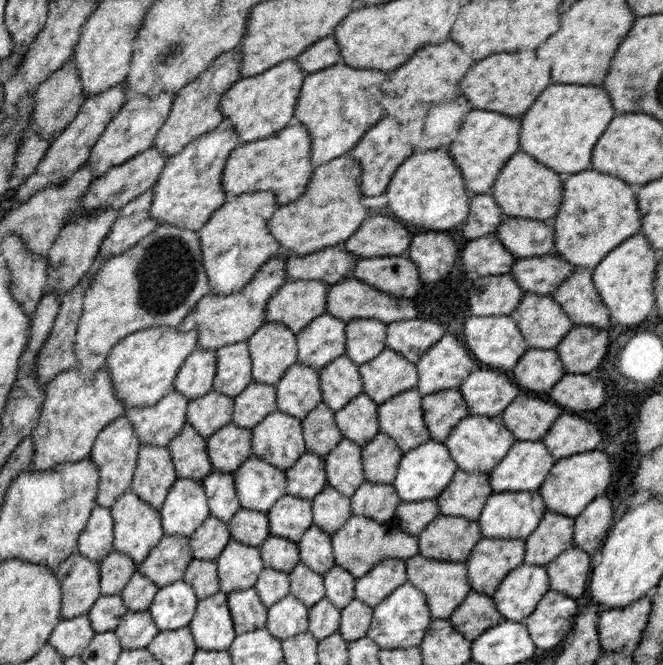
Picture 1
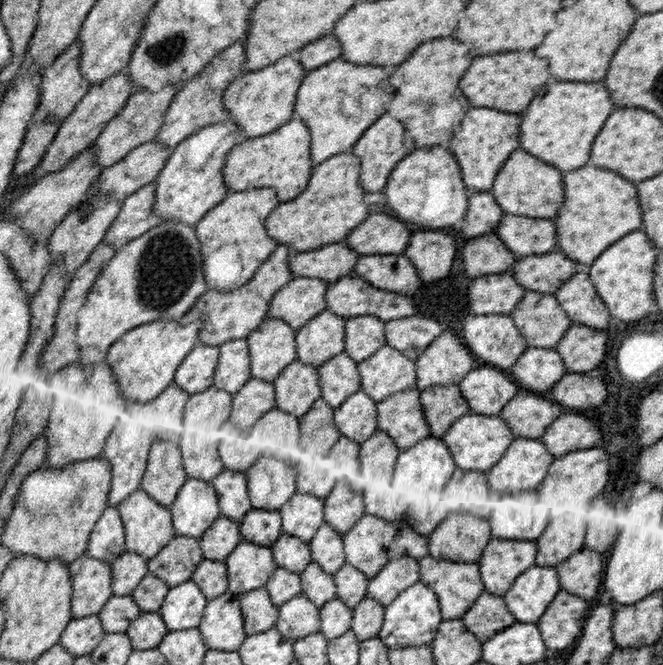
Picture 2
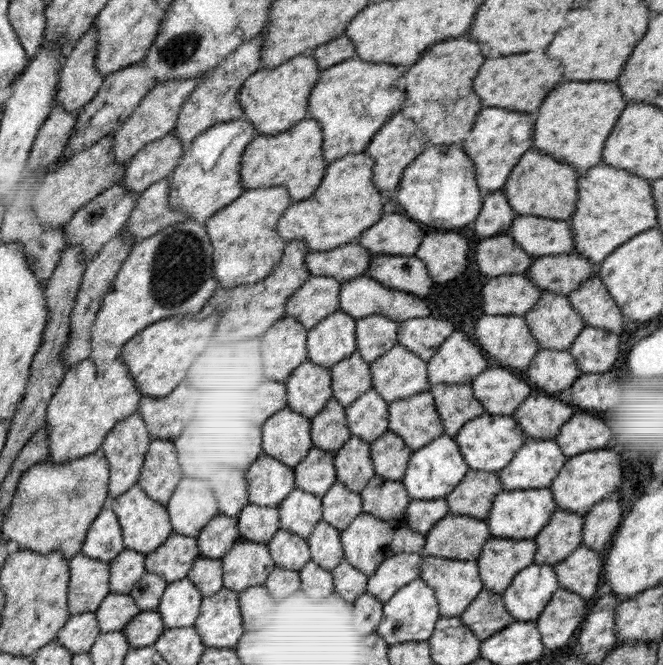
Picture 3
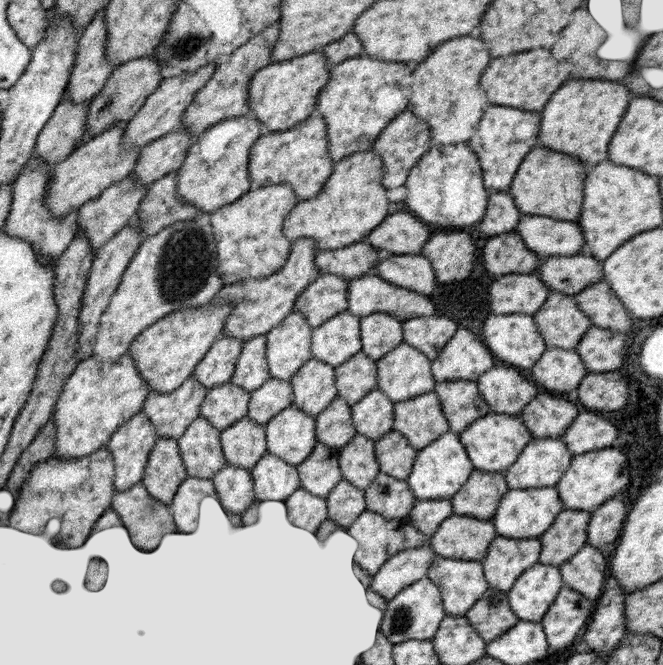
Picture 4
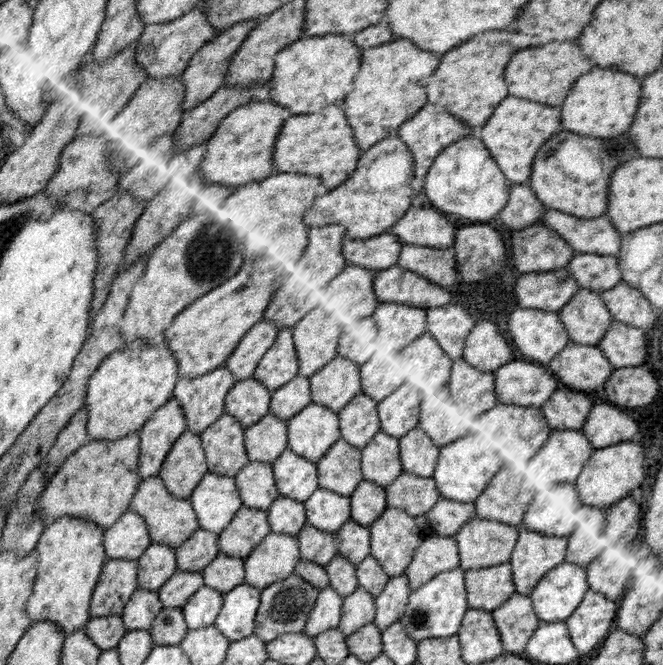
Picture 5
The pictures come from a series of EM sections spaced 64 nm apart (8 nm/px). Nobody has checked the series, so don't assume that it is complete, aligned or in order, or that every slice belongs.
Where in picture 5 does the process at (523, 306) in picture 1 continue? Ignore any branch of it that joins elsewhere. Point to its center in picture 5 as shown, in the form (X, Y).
(586, 319)

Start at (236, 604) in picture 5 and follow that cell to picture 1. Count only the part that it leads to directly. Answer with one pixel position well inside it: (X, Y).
(212, 628)

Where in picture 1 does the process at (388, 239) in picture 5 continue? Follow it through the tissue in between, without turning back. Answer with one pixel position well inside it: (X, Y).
(334, 265)

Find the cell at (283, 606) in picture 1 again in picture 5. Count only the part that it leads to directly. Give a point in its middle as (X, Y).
(327, 615)

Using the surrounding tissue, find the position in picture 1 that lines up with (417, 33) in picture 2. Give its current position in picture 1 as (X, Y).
(424, 34)

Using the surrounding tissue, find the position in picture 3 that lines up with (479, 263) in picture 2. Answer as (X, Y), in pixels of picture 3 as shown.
(486, 264)

